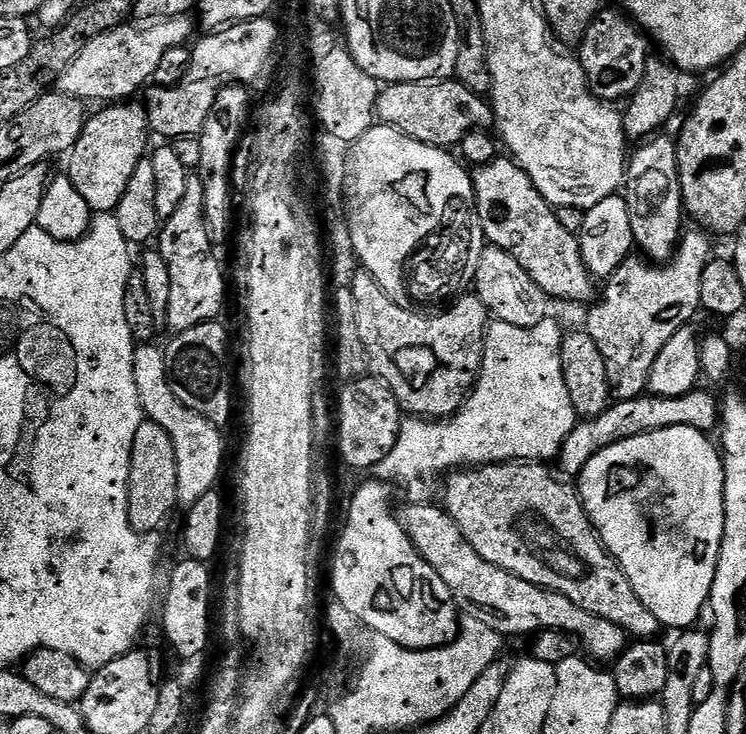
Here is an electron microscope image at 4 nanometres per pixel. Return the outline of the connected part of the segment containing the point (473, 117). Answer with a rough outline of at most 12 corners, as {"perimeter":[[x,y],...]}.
{"perimeter":[[455,78],[397,80],[381,124],[448,150],[493,123],[489,101]]}

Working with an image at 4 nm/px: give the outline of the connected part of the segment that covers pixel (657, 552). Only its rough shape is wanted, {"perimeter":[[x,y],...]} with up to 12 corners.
{"perimeter":[[674,426],[596,452],[584,509],[665,629],[705,611],[724,461]]}

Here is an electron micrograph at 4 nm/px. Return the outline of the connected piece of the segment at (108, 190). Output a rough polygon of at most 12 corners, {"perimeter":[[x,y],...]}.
{"perimeter":[[143,103],[84,121],[72,181],[93,213],[122,202],[146,159]]}

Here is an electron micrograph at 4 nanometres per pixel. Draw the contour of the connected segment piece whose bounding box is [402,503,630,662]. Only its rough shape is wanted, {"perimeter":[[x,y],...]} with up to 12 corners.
{"perimeter":[[439,503],[406,534],[461,601],[505,637],[546,628],[615,661],[629,633],[482,558]]}

